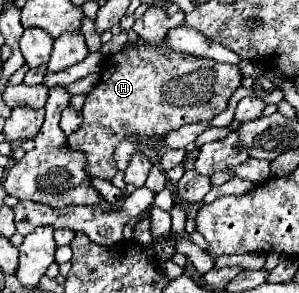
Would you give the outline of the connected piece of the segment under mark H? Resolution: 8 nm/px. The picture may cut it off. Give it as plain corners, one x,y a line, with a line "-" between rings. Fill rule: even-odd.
139,38
137,46
125,46
121,52
109,56
101,68
101,80
99,84
87,94
85,106
83,106
83,124
77,132
69,136
69,146
75,150
83,150
87,156
87,172
95,178
111,180
117,174
117,166
113,160
115,146
125,136
163,136
175,128
181,128
185,124
211,120
213,116
221,114
229,106
231,94
241,86
243,76
239,66
229,63
219,63
207,58
197,56
185,56
181,52
167,50
165,42
161,48
155,48
147,44
143,38

